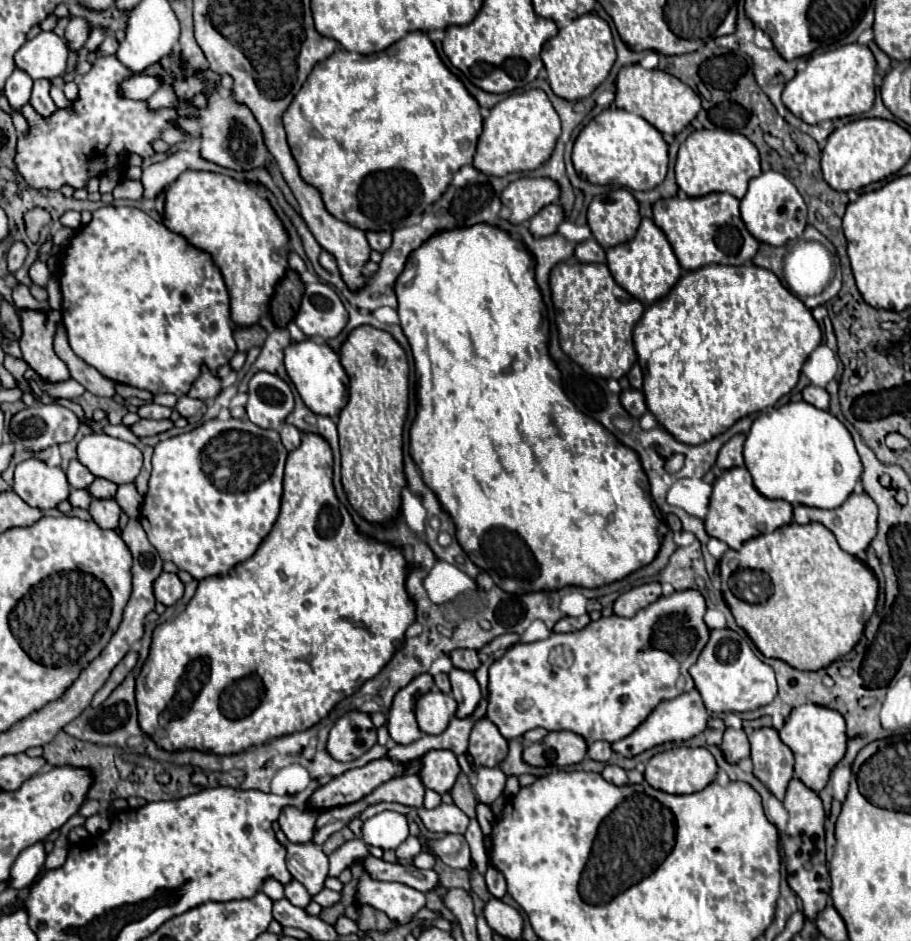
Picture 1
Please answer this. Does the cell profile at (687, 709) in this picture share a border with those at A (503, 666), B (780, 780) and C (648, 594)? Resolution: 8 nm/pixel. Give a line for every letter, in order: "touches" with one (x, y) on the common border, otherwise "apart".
A: touches (651, 713)
B: apart
C: apart

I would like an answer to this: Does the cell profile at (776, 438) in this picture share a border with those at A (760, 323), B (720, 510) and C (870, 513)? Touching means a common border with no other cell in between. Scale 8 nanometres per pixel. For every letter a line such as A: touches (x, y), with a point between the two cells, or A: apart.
A: touches (765, 409)
B: touches (760, 492)
C: touches (824, 508)

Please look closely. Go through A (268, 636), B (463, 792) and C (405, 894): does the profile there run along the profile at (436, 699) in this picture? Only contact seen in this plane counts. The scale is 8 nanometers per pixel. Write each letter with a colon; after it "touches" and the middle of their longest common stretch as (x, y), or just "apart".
A: apart
B: apart
C: apart

